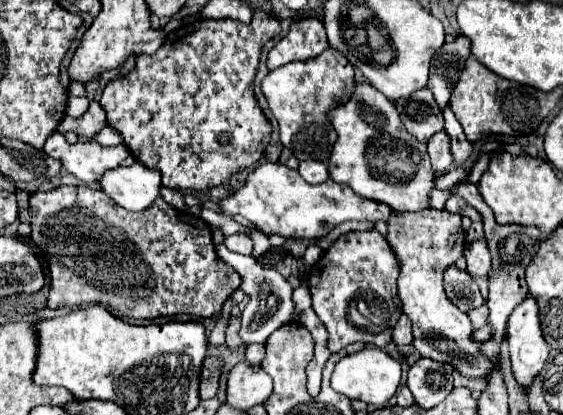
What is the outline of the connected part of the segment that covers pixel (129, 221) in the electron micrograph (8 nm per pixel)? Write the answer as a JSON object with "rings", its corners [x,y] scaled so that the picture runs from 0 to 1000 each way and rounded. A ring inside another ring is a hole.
{"rings":[[[107,448],[99,458],[85,463],[60,463],[53,472],[53,520],[57,520],[57,583],[75,602],[85,646],[89,646],[89,708],[85,708],[85,742],[110,742],[110,737],[153,737],[153,733],[178,733],[195,737],[210,747],[213,757],[227,766],[281,766],[281,761],[306,761],[306,757],[345,757],[352,766],[373,766],[394,747],[394,733],[412,713],[416,699],[426,689],[426,665],[419,651],[412,651],[405,636],[391,631],[380,583],[377,583],[377,554],[373,545],[348,520],[330,520],[327,511],[298,496],[288,477],[277,477],[277,487],[252,511],[227,511],[213,501],[206,487],[199,487],[181,458],[167,458],[156,448]]]}

